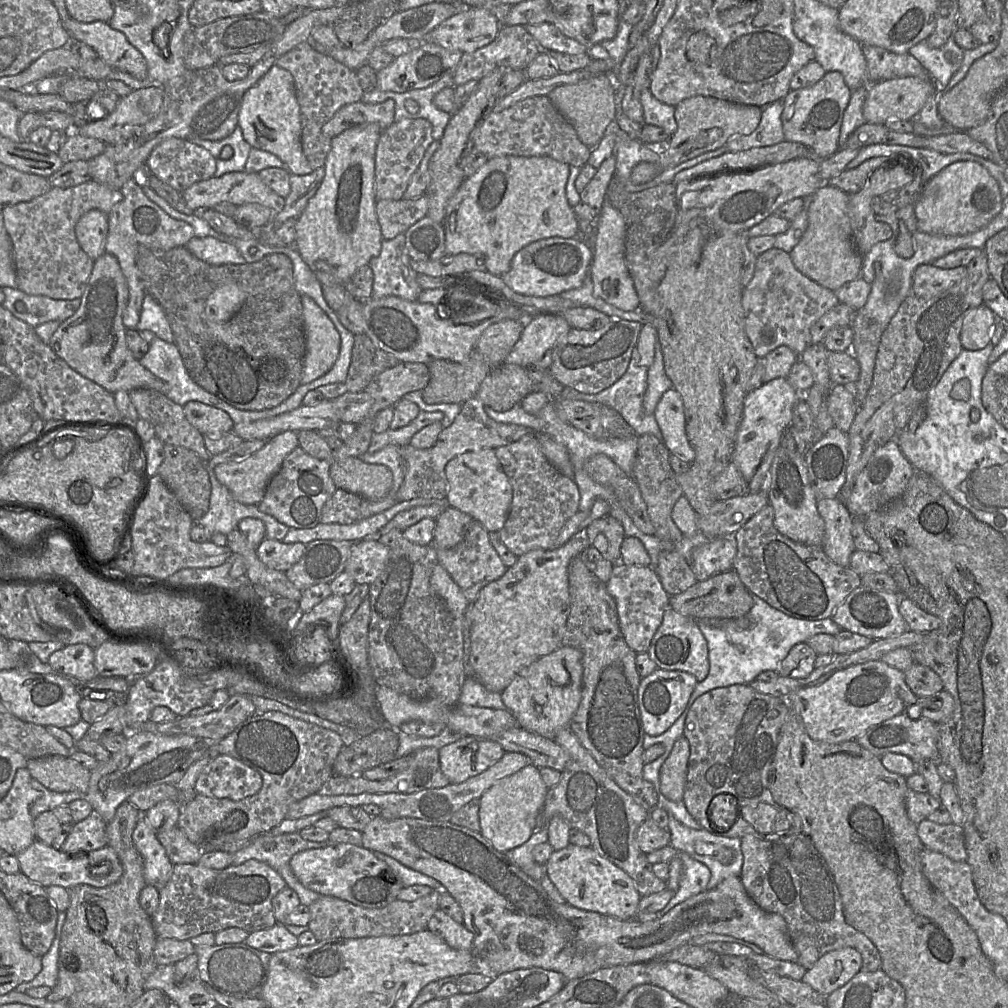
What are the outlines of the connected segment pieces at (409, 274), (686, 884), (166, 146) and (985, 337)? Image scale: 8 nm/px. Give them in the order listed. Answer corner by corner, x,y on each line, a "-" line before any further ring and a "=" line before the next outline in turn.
404,234
392,240
383,239
380,255
369,262
374,275
372,299
396,296
417,301
422,288
416,280
418,274
410,266
405,243
=
678,852
677,857
682,862
679,886
668,904
658,912
658,918
688,898
707,890
707,884
711,876
709,868
685,852
=
171,138
154,148
146,161
145,167
148,173
155,175
175,190
182,192
196,182
213,177
216,172
216,161
205,148
189,140
=
985,305
971,310
962,324
960,333
962,348
970,351
985,348
991,341
991,332
996,321
997,316

